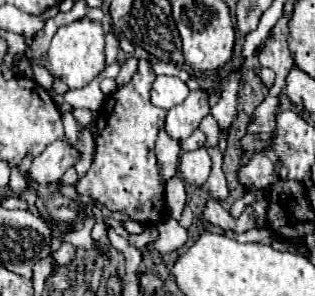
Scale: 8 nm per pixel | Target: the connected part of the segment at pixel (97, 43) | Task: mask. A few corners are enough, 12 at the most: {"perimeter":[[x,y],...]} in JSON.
{"perimeter":[[87,16],[61,26],[49,72],[69,88],[105,70],[105,32]]}

